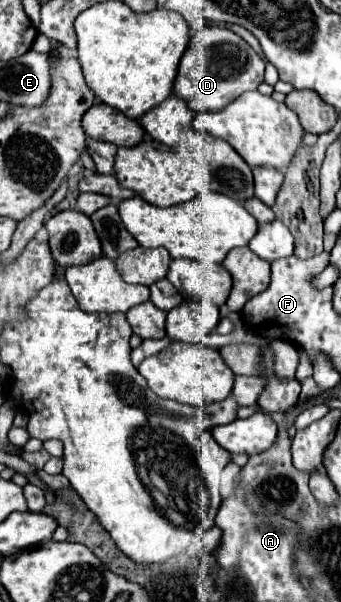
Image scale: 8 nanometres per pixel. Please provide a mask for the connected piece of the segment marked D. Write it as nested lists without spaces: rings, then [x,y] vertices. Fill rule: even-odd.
[[[206,25],[190,41],[186,53],[180,59],[178,75],[174,81],[174,95],[188,101],[190,109],[198,113],[220,111],[242,93],[256,89],[262,81],[264,81],[264,59],[260,59],[258,53],[230,29]]]

